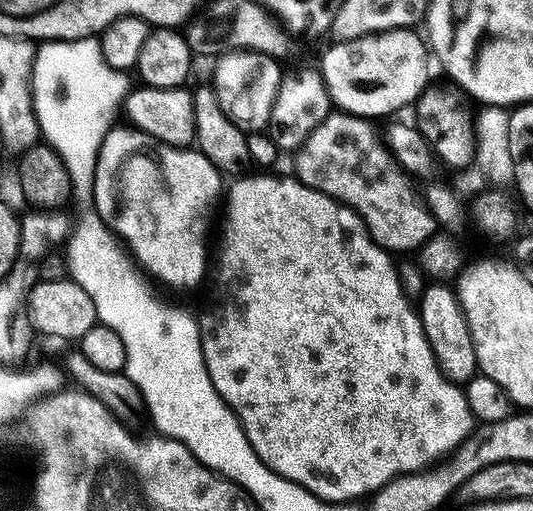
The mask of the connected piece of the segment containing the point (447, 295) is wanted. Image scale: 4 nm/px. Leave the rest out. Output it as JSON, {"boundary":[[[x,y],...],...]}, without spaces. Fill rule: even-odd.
{"boundary":[[[439,280],[424,285],[423,293],[417,298],[417,313],[429,340],[429,348],[433,348],[433,356],[447,381],[465,384],[478,371],[477,352],[473,348],[473,336],[469,332],[469,324],[459,303],[458,293],[447,286],[450,285]]]}

